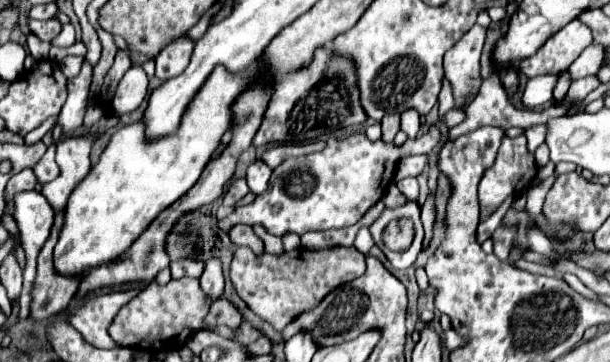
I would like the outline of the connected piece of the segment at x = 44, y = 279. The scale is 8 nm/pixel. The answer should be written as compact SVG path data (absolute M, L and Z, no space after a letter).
M57 212L55 224L51 228L51 236L41 248L41 254L37 258L37 278L31 292L33 320L53 318L53 314L65 310L71 304L71 300L77 296L77 286L81 278L57 278L57 274L53 274L53 248L61 234L61 226L63 226L63 212Z

